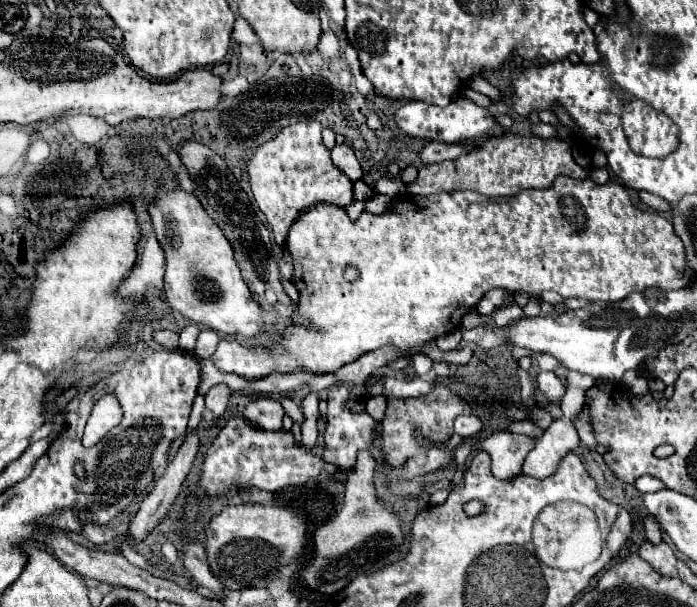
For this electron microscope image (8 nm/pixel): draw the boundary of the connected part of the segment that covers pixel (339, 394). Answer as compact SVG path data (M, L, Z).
M333 385L329 389L329 395L327 395L329 411L327 411L327 431L325 431L323 461L335 463L337 467L351 471L351 469L355 469L359 449L365 449L365 451L369 451L373 455L373 459L377 463L377 473L381 473L381 475L389 473L393 467L385 459L383 441L381 441L381 421L373 419L365 409L363 411L353 411L349 407L349 401L351 401L351 387Z

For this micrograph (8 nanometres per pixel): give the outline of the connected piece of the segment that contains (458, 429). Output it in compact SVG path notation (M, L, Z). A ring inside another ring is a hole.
M477 415L471 417L457 417L457 425L455 425L455 433L461 437L469 437L481 431L481 421Z

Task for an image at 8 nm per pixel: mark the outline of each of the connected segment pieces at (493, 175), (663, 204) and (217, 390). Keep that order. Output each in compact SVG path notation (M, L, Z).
M507 133L499 139L489 139L479 151L471 151L461 155L455 161L433 163L433 165L419 165L419 177L415 183L407 185L409 195L429 197L435 193L445 191L477 191L491 199L495 197L511 197L525 189L543 189L551 187L553 181L561 175L585 179L589 175L587 169L579 167L571 157L569 143L561 139L541 139L541 137L521 137Z
M640 191L641 201L657 212L668 212L671 210L671 204L647 191Z
M215 385L207 391L205 395L205 411L203 411L203 419L209 423L217 417L223 415L223 411L227 409L231 399L231 389L227 385Z

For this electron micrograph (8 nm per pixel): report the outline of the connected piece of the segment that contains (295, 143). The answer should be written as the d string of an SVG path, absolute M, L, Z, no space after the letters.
M317 121L293 123L275 139L261 145L249 159L249 179L253 197L273 229L277 245L285 245L291 225L313 205L331 203L337 207L347 207L353 203L353 183L333 165L329 149L321 139L321 123Z

